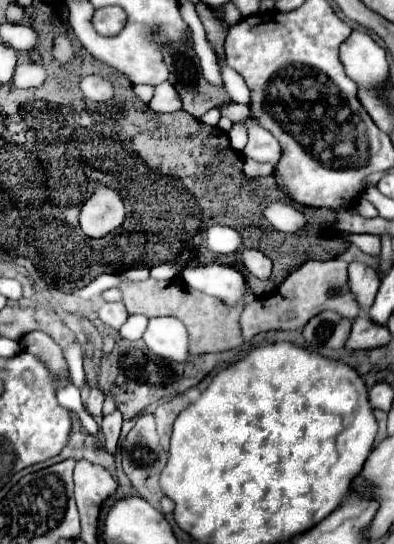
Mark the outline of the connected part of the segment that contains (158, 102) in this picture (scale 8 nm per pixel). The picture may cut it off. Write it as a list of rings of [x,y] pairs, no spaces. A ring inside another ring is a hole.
[[[161,83],[156,87],[156,95],[152,97],[152,101],[148,103],[150,105],[150,109],[154,109],[156,113],[164,113],[164,111],[168,111],[170,107],[174,107],[174,111],[182,105],[182,101],[180,101],[180,95],[176,95],[174,93],[176,89],[174,89],[174,85],[172,83]],[[168,91],[172,91],[172,99],[168,99]]]

